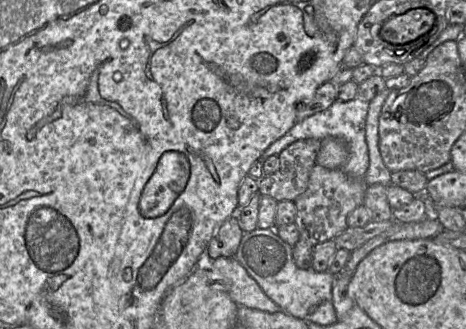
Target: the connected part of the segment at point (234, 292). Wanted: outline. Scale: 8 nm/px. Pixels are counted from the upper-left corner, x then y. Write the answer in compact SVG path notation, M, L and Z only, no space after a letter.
M219 257L211 260L207 265L209 272L217 272L226 279L228 289L225 292L238 306L269 313L282 311L280 306L264 293L235 257Z

